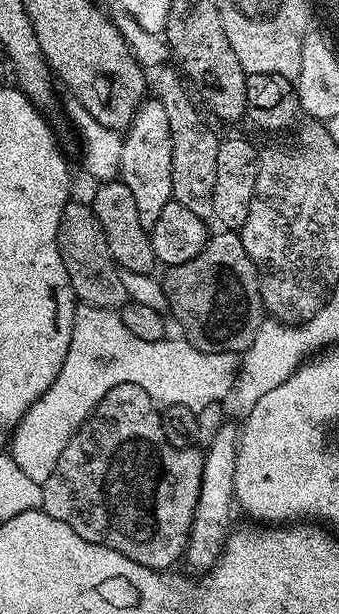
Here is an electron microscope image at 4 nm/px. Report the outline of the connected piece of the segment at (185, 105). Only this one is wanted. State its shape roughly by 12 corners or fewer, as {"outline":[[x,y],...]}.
{"outline":[[165,72],[156,95],[173,132],[173,199],[213,211],[216,136]]}

